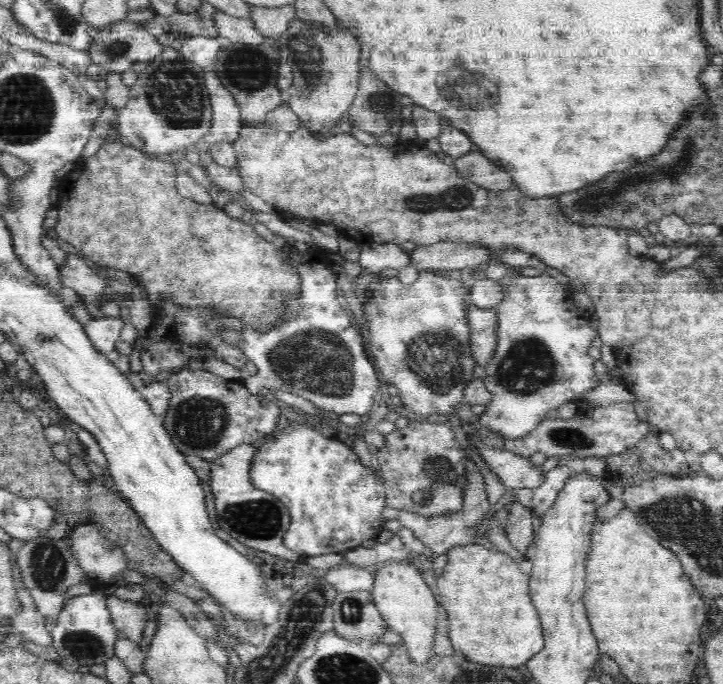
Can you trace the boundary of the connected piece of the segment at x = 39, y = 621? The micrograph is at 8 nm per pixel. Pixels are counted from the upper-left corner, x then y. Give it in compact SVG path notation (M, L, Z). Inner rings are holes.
M12 539L7 542L10 551L12 578L17 592L17 599L21 604L21 612L12 616L9 623L14 632L20 632L23 636L40 646L51 646L53 644L49 629L49 622L46 618L41 618L41 614L37 612L36 605L33 604L32 596L29 596L28 589L21 584L20 570L15 564L16 551L25 543L23 540Z

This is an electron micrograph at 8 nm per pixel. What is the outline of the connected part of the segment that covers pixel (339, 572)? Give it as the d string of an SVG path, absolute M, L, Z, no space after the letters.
M342 564L330 568L324 576L339 593L352 590L373 590L374 571L371 568Z

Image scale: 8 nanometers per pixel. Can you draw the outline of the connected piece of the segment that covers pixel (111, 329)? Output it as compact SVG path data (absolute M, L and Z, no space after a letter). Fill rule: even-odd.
M121 318L91 319L84 326L88 340L92 341L92 346L100 354L108 354L115 350L116 342L120 339L124 322Z

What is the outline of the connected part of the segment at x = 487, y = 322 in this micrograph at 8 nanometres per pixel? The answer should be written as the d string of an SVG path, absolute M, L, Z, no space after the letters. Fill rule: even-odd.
M466 306L466 323L469 326L469 352L478 365L485 364L492 358L496 350L497 313L494 309Z

